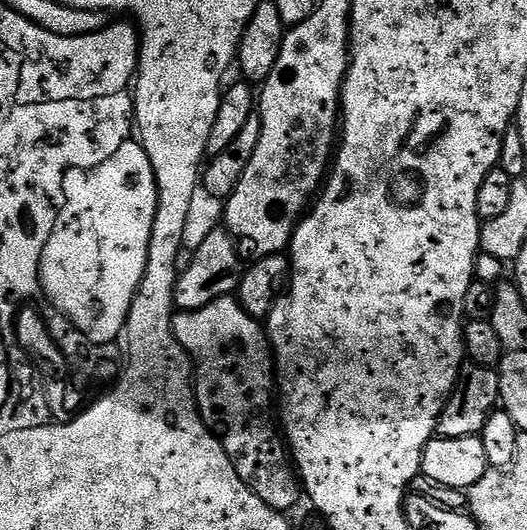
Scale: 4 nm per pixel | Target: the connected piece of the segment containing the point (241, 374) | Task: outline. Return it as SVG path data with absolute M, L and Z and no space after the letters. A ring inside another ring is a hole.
M228 295L203 308L176 312L172 329L184 352L193 359L193 396L199 413L207 428L221 435L237 475L271 509L293 508L299 497L301 501L301 485L296 470L289 467L284 442L277 429L275 434L271 417L266 413L273 399L269 397L269 371L265 369L267 340L262 324Z

